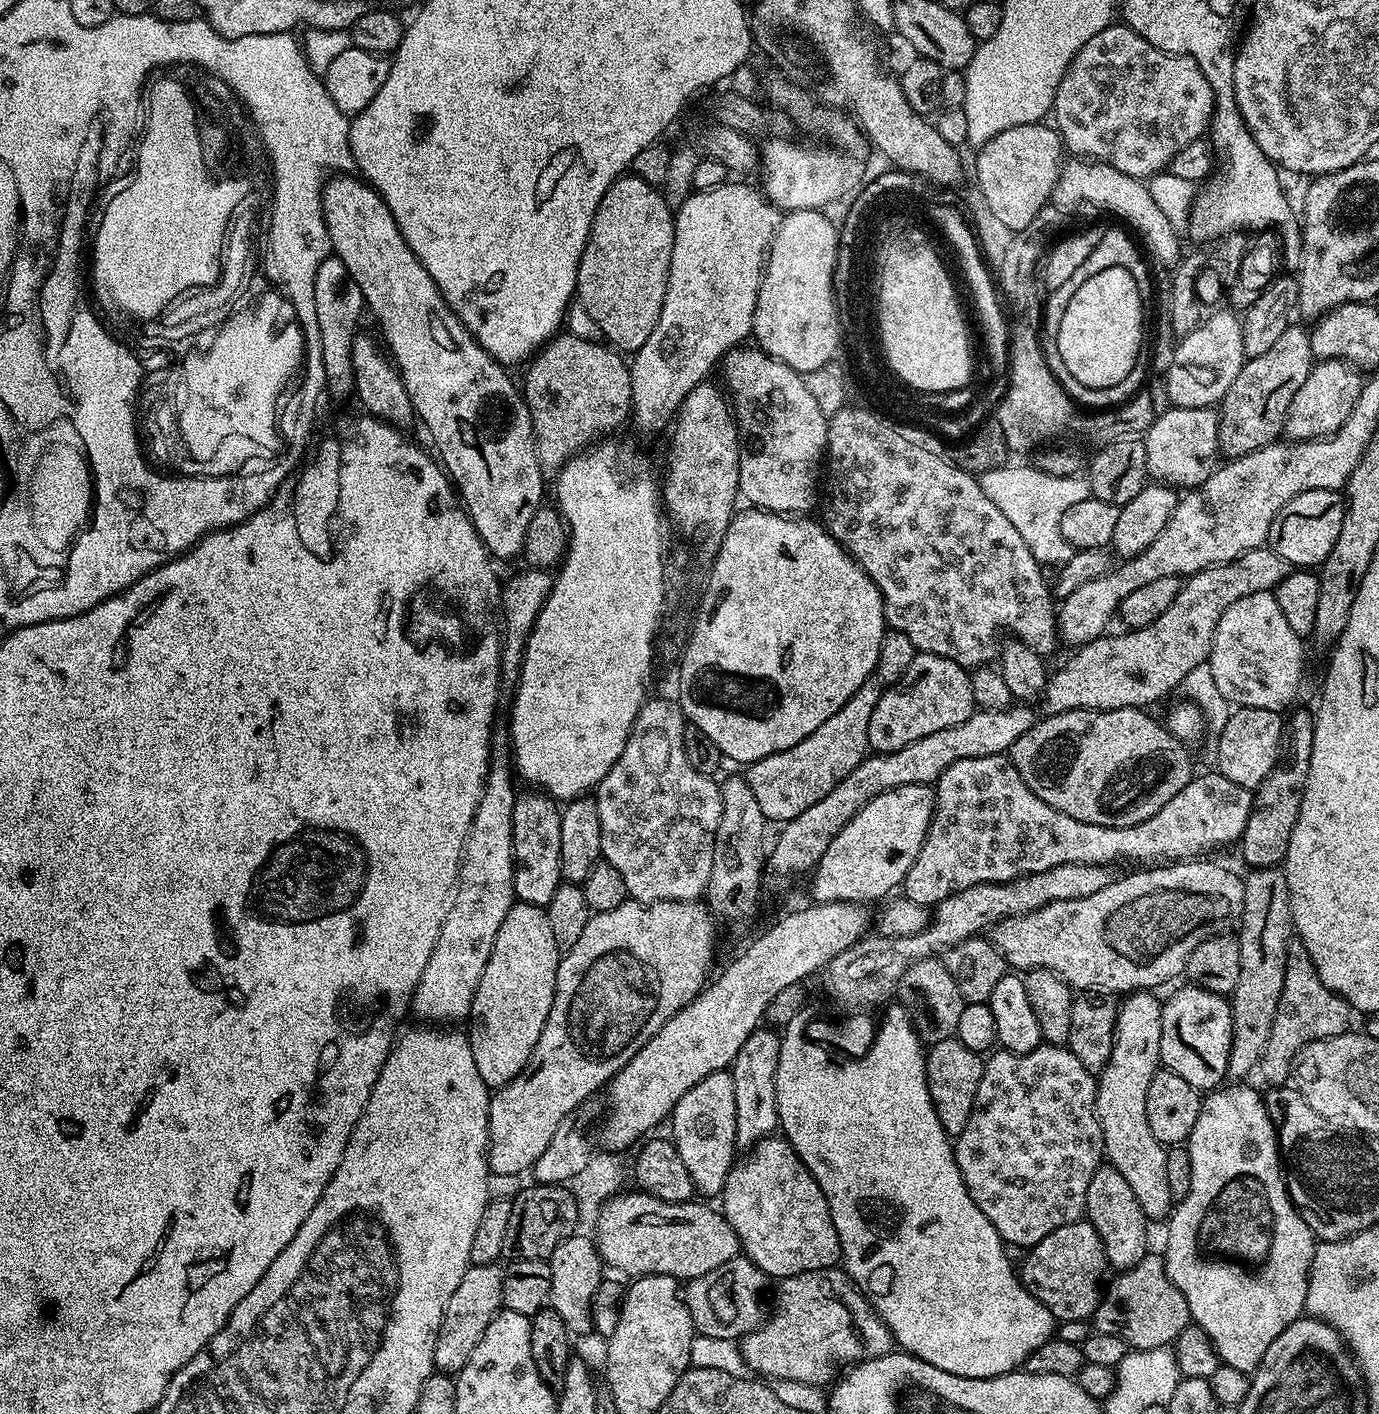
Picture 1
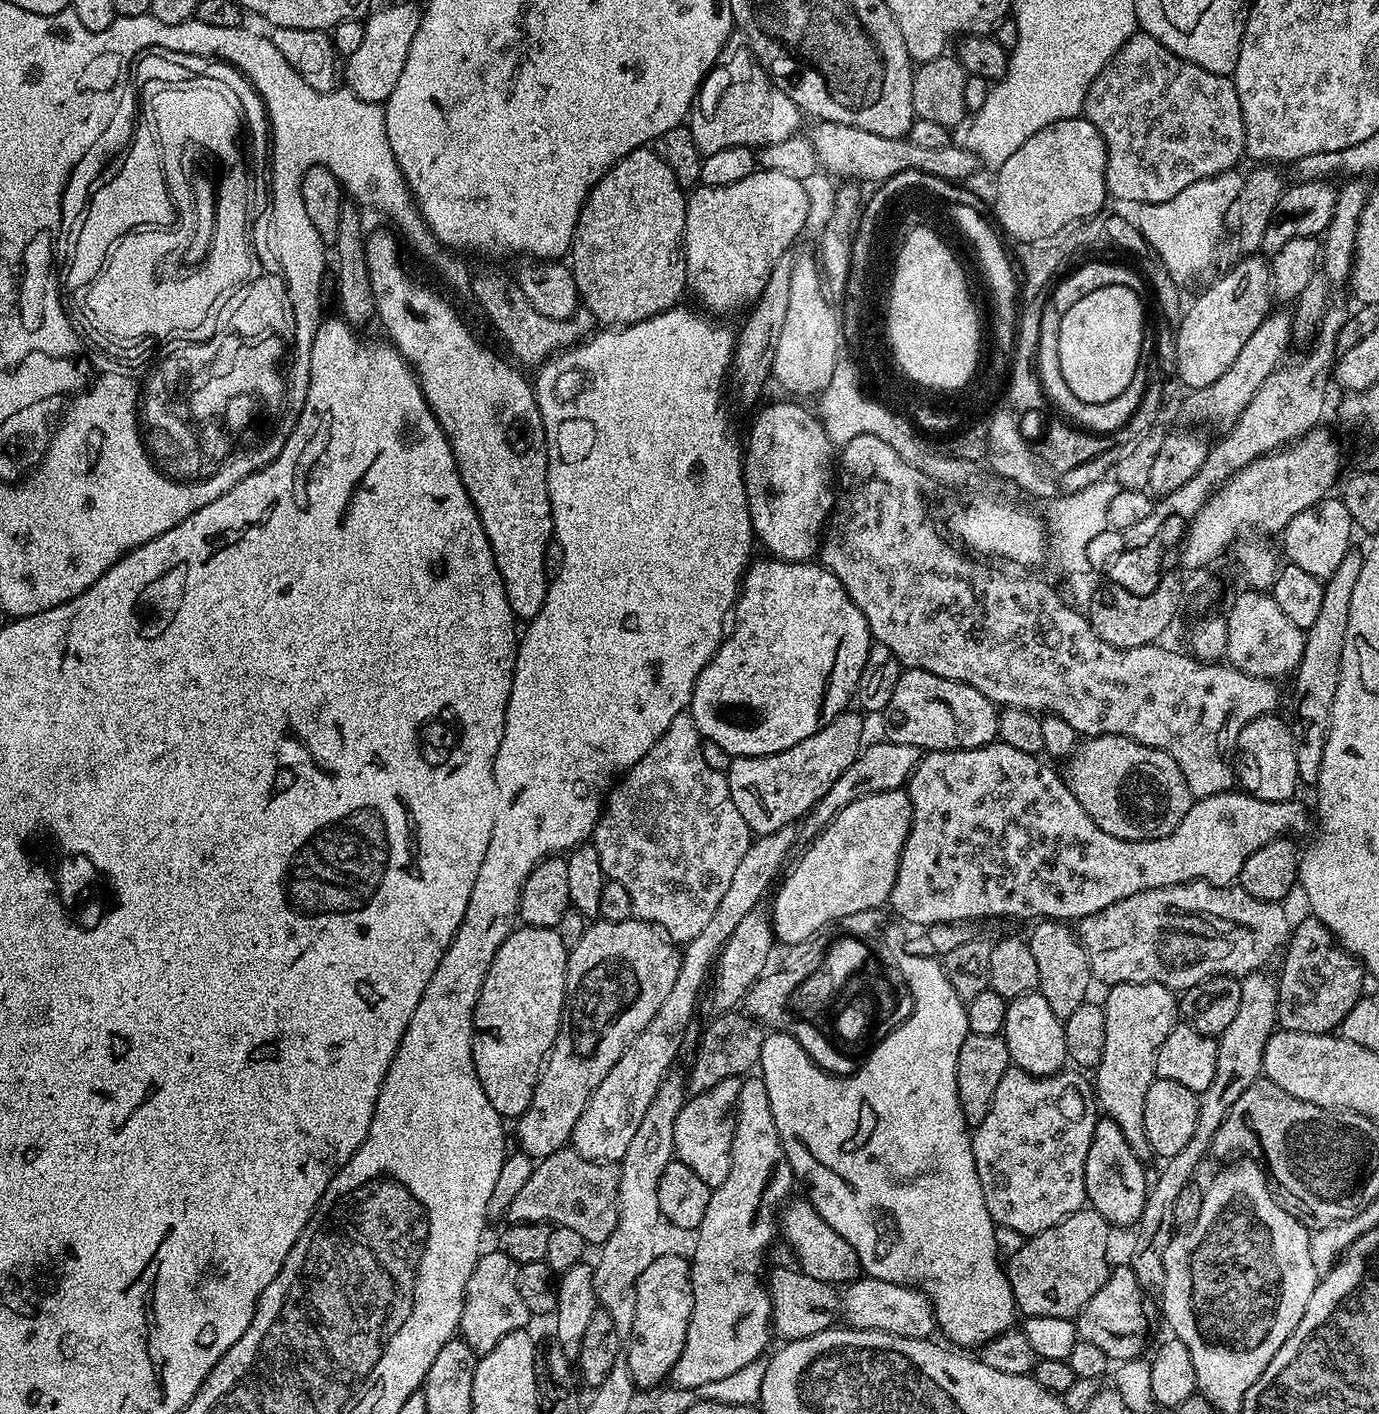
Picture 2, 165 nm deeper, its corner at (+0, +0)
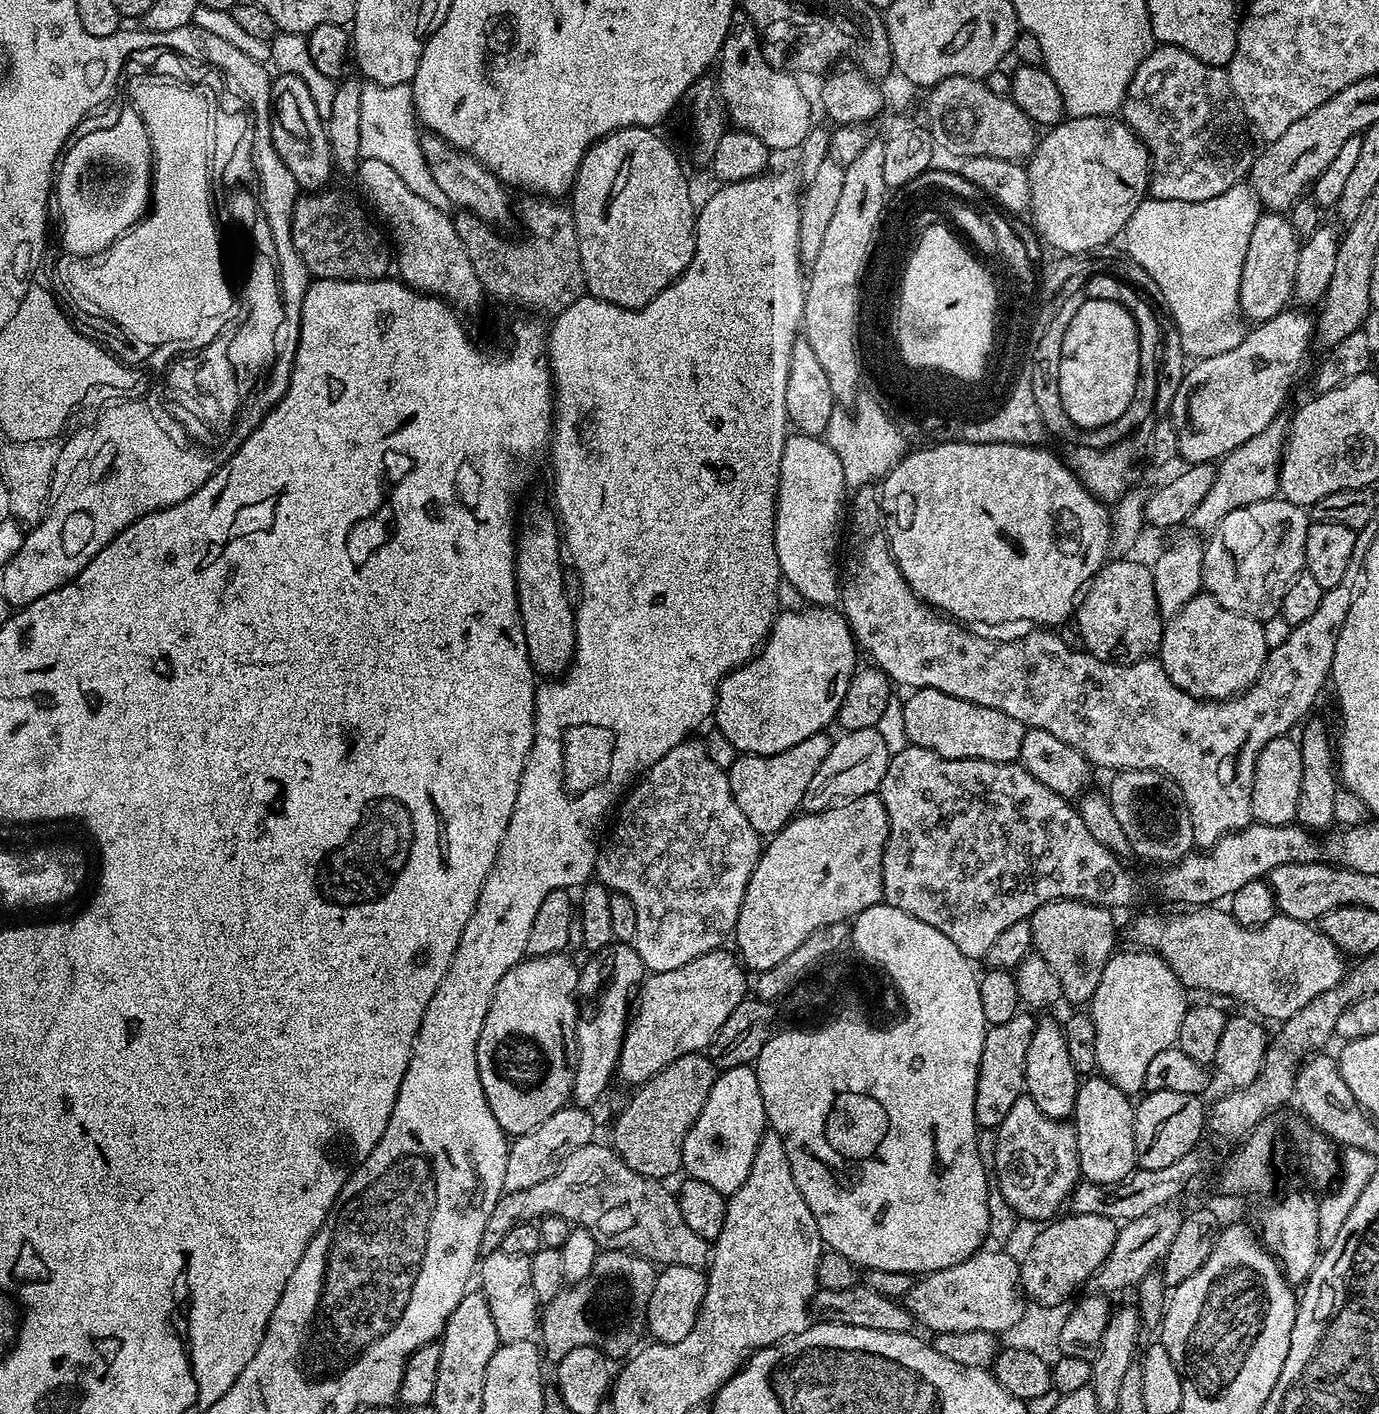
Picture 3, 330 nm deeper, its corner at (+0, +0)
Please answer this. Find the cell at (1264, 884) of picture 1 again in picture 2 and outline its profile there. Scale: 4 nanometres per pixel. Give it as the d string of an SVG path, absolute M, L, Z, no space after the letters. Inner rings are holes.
M1267 971L1252 972L1240 980L1242 998L1238 1002L1238 1015L1230 1021L1230 1026L1218 1038L1216 1045L1216 1061L1214 1062L1214 1078L1204 1092L1199 1093L1200 1109L1198 1110L1198 1126L1194 1126L1194 1138L1178 1150L1178 1154L1167 1157L1164 1173L1151 1181L1146 1198L1146 1206L1142 1206L1139 1224L1135 1225L1136 1241L1132 1244L1132 1260L1130 1266L1134 1270L1134 1278L1138 1286L1148 1294L1159 1293L1164 1287L1166 1266L1164 1255L1166 1246L1170 1246L1178 1226L1174 1222L1174 1202L1178 1194L1187 1184L1193 1183L1196 1167L1209 1155L1214 1134L1218 1134L1218 1126L1230 1114L1230 1106L1250 1090L1255 1080L1261 1079L1264 1070L1264 1051L1266 1042L1277 1031L1276 1003L1278 1002L1278 983L1275 975L1267 976Z

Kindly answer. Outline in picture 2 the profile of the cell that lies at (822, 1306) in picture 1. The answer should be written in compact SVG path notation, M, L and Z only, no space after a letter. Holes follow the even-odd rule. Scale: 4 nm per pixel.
M864 1274L853 1280L842 1292L842 1316L853 1328L894 1334L902 1338L926 1340L937 1331L936 1315L932 1301L917 1288L907 1288L894 1282L882 1282L882 1278Z

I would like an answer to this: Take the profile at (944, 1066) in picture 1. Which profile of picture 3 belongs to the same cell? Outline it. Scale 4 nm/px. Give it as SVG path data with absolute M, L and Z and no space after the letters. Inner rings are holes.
M1031 1011L1017 1012L1010 1022L991 1025L982 1046L982 1058L978 1066L978 1086L974 1094L974 1114L976 1123L981 1129L999 1128L1002 1118L1014 1107L1026 1089L1026 1050L1030 1047L1030 1038L1034 1035L1037 1017Z

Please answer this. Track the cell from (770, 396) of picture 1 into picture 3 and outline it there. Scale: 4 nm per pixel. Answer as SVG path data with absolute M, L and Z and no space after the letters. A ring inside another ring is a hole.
M789 435L782 450L780 484L776 488L774 550L778 550L781 577L812 606L832 606L840 599L838 553L842 548L842 521L846 516L846 485L842 462L827 439Z

